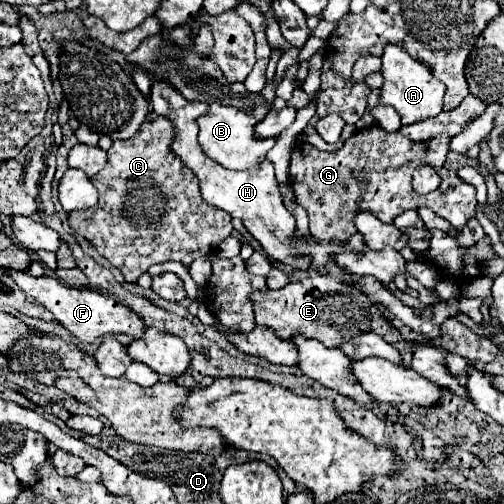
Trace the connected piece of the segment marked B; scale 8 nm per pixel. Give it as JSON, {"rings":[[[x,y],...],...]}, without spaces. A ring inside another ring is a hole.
{"rings":[[[159,32],[159,34],[145,38],[145,42],[141,42],[141,46],[133,54],[129,54],[125,60],[141,68],[153,80],[167,82],[191,102],[213,100],[209,102],[207,112],[197,118],[197,126],[199,126],[201,148],[217,164],[229,170],[251,170],[275,146],[277,142],[275,138],[257,140],[253,134],[255,126],[265,118],[271,106],[267,106],[259,94],[247,92],[243,84],[227,82],[221,70],[217,70],[217,66],[209,58],[201,58],[201,54],[193,52],[191,48],[189,50],[179,48],[175,42],[165,38],[163,32]]]}

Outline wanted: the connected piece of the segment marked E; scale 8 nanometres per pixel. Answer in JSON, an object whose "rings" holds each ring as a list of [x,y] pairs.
{"rings":[[[323,274],[309,276],[301,282],[289,282],[281,290],[255,292],[251,294],[251,302],[255,322],[273,328],[283,340],[291,340],[293,332],[301,332],[307,338],[323,342],[327,348],[339,348],[341,342],[371,330],[371,300],[363,292],[345,290],[345,284]]]}

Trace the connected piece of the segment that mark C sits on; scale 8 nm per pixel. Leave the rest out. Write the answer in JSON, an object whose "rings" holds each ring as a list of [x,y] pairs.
{"rings":[[[149,114],[133,138],[115,140],[107,150],[105,168],[91,178],[93,186],[99,190],[99,202],[95,208],[85,212],[71,212],[69,226],[79,236],[87,238],[95,250],[107,258],[127,282],[137,282],[137,278],[149,270],[153,264],[163,264],[177,260],[183,266],[189,266],[195,258],[213,254],[217,246],[231,234],[229,214],[209,206],[199,194],[199,182],[191,170],[173,154],[173,128],[169,118]]]}

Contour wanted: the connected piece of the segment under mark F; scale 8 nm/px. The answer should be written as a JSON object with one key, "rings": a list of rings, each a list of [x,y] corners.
{"rings":[[[9,272],[9,276],[17,282],[17,286],[27,296],[35,298],[37,302],[41,302],[81,342],[95,342],[97,338],[107,336],[107,334],[127,334],[133,340],[137,340],[147,330],[143,320],[133,310],[129,310],[127,306],[119,304],[115,298],[105,296],[105,294],[101,294],[97,290],[71,288],[71,286],[61,284],[57,278],[49,278],[49,276],[35,278],[29,272]]]}

